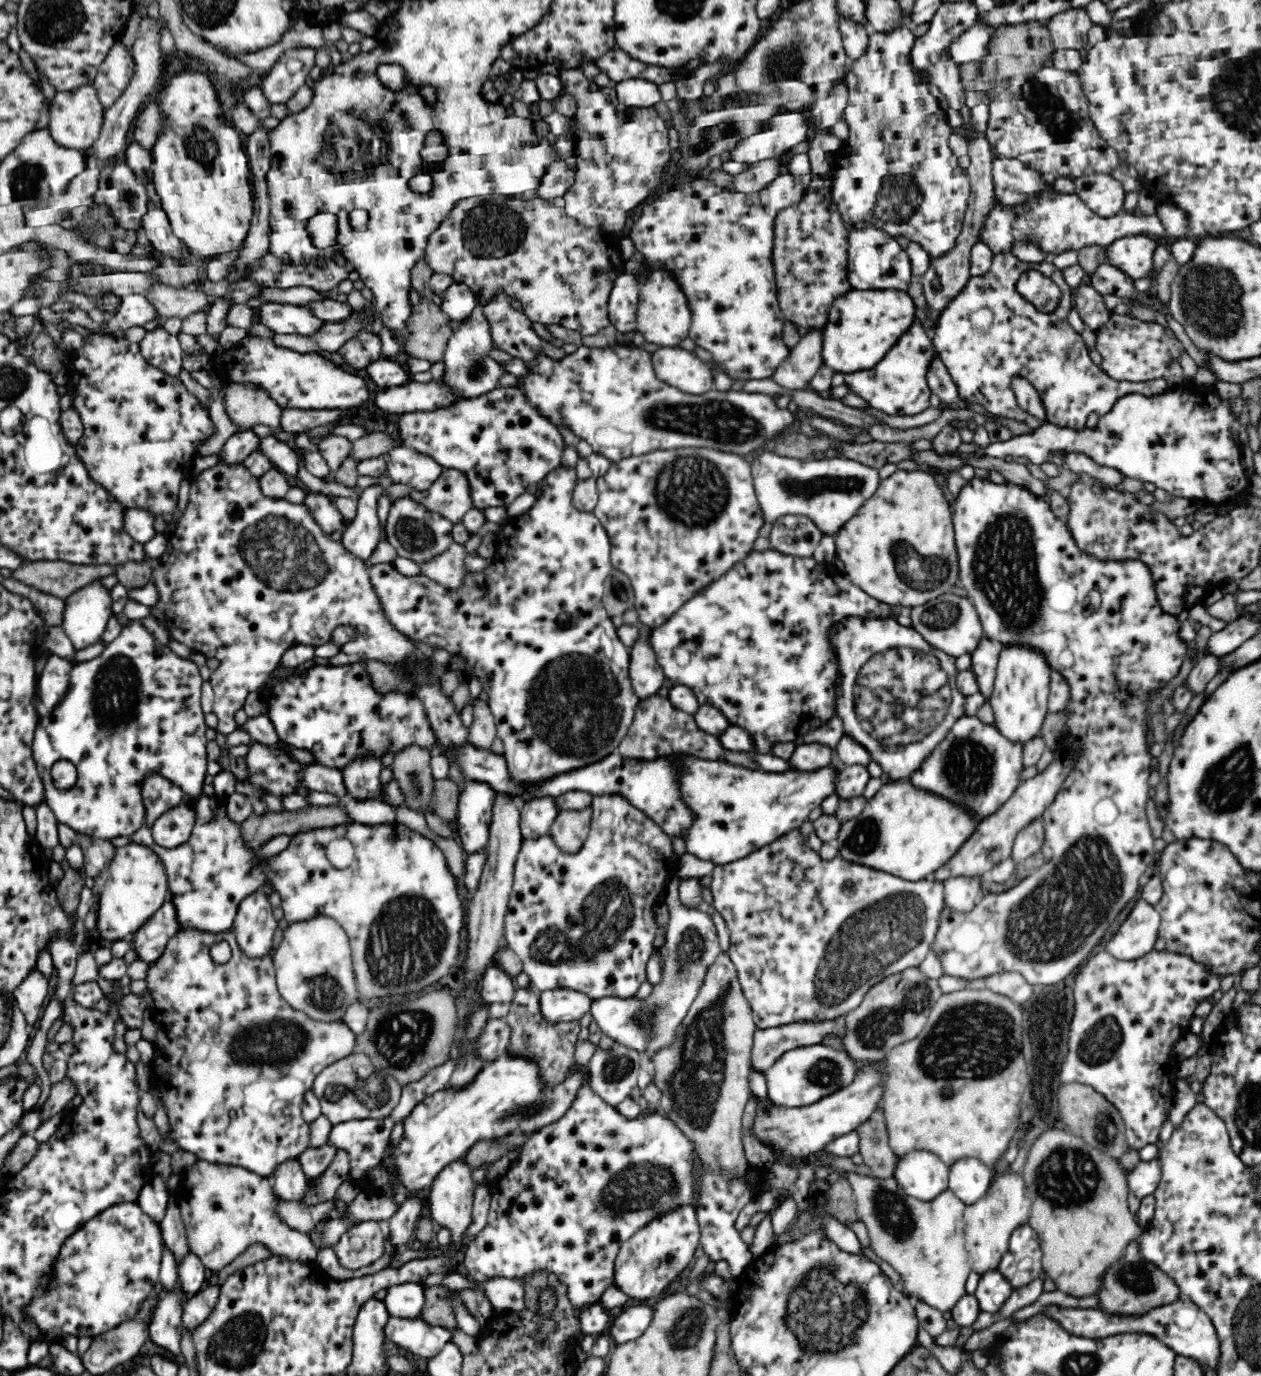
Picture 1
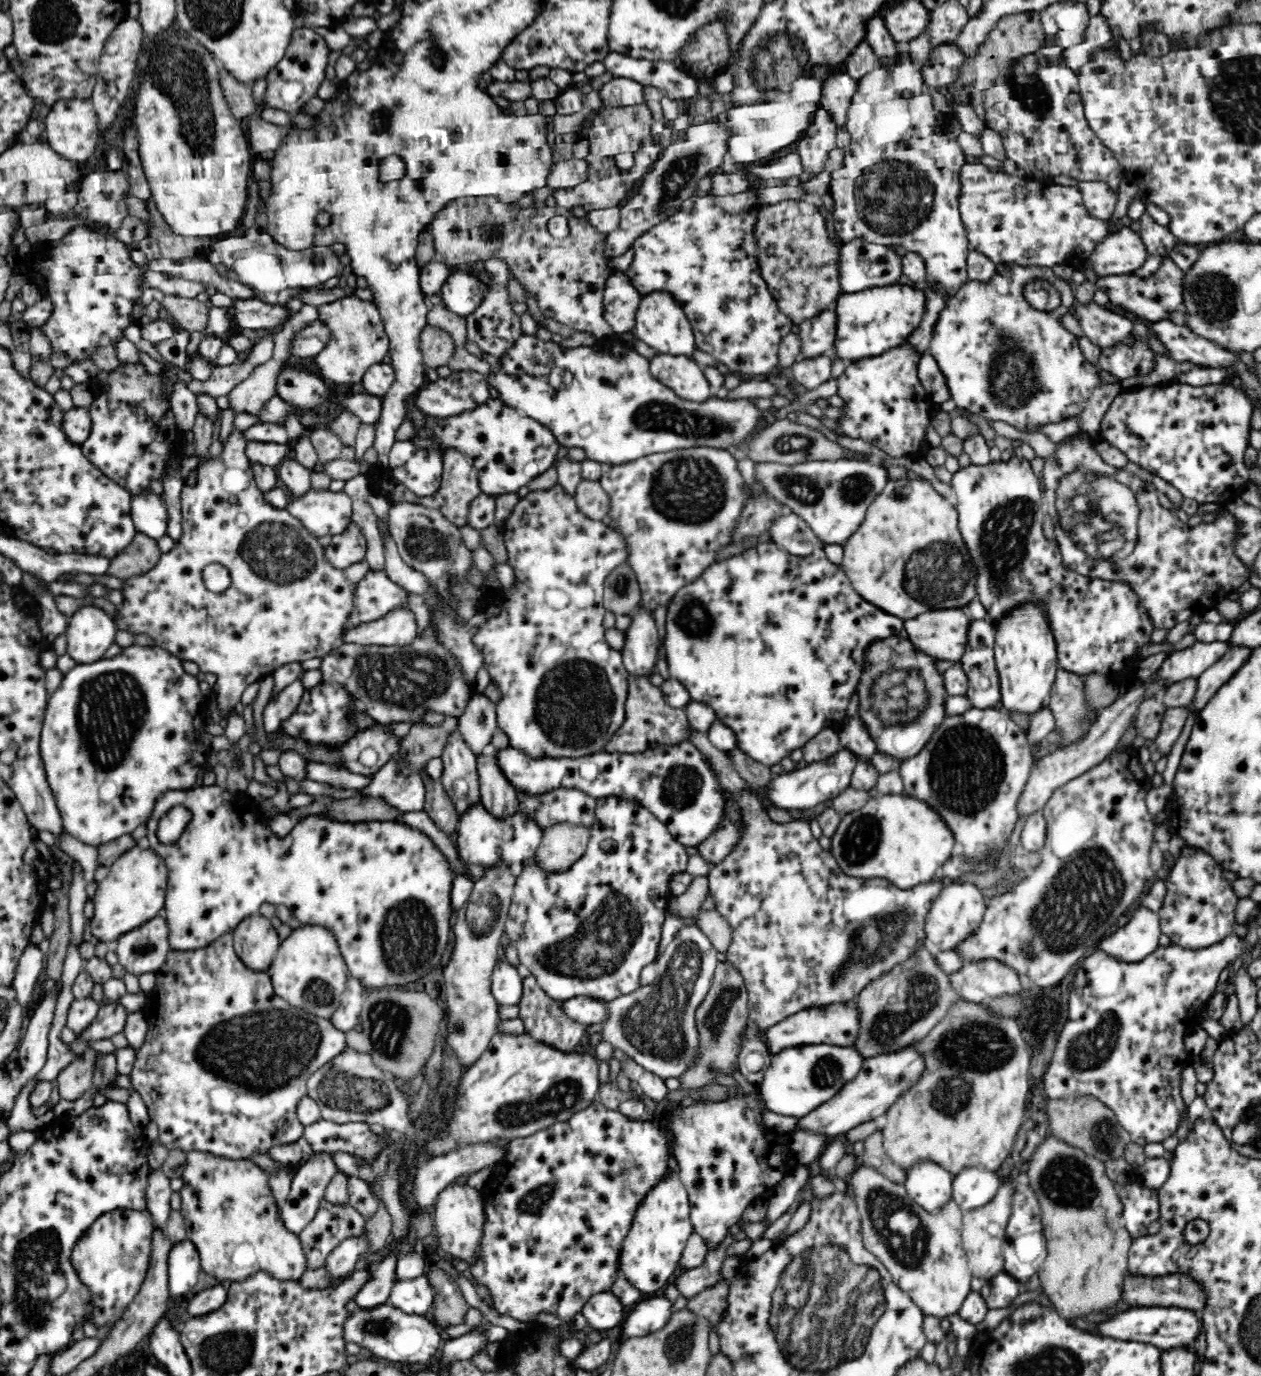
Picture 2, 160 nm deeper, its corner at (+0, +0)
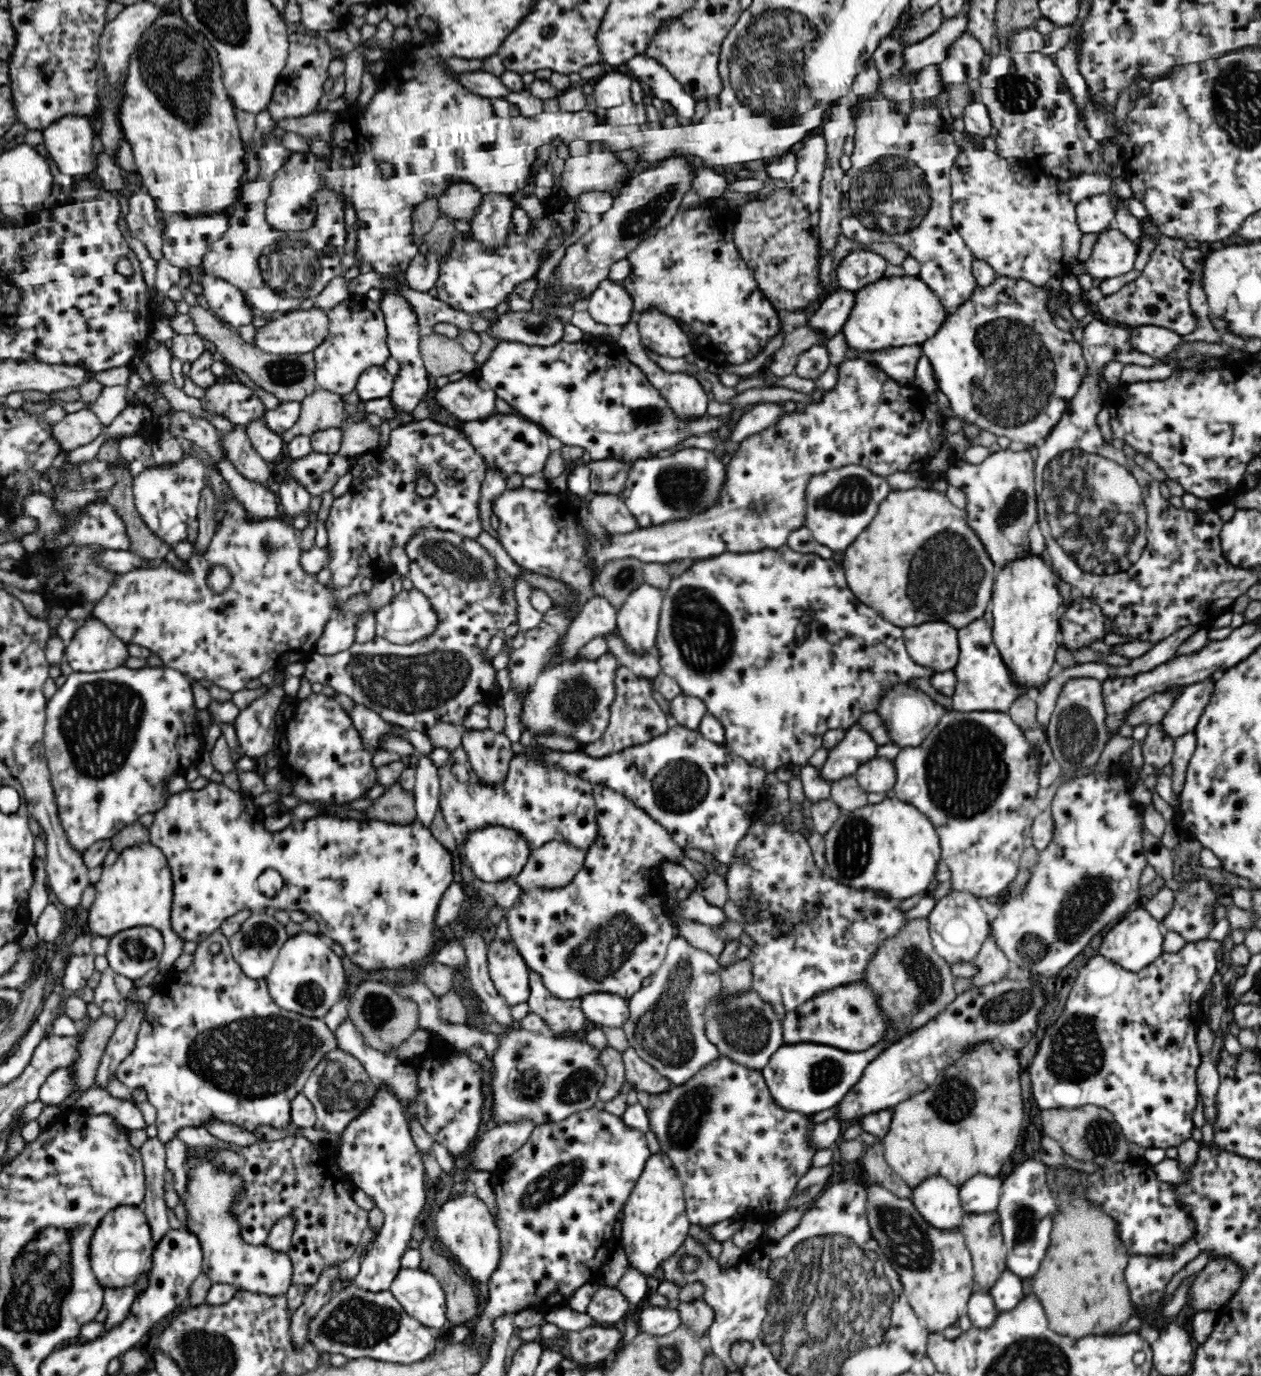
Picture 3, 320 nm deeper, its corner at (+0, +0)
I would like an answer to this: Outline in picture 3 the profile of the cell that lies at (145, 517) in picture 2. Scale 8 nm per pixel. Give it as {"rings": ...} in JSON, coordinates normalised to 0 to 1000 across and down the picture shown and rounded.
{"rings":[[[145,326],[144,333],[141,336],[132,336],[128,339],[121,336],[105,346],[105,360],[110,374],[125,390],[137,398],[144,393],[151,396],[155,394],[158,381],[156,368],[163,354],[167,354],[170,360],[171,371],[187,365],[182,351],[176,346],[171,336],[164,337],[158,330],[150,330]]]}

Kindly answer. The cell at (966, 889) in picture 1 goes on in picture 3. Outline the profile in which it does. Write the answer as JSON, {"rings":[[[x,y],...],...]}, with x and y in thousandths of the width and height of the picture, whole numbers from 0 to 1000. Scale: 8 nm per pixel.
{"rings":[[[753,648],[744,654],[737,664],[737,679],[741,691],[754,701],[772,701],[783,682],[785,669],[772,650],[766,648]]]}

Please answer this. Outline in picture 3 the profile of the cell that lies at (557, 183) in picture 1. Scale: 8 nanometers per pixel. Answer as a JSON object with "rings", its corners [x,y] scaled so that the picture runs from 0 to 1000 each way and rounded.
{"rings":[[[466,105],[466,111],[452,113],[448,116],[444,134],[452,143],[460,140],[476,138],[486,140],[498,130],[497,119],[489,111],[482,110],[478,105]]]}

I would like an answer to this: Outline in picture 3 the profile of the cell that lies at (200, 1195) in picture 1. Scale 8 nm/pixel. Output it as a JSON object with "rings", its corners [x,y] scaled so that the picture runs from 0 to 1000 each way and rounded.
{"rings":[[[152,842],[151,850],[150,850],[151,856],[148,862],[147,878],[149,881],[149,890],[147,890],[150,895],[155,897],[160,904],[162,910],[161,924],[163,924],[168,932],[183,933],[189,936],[190,938],[197,938],[201,940],[211,941],[213,943],[227,942],[230,936],[230,929],[232,929],[232,918],[228,911],[220,911],[213,906],[208,905],[199,906],[192,901],[190,898],[190,889],[183,881],[183,875],[186,875],[186,870],[190,868],[190,864],[193,859],[187,852],[180,852],[176,848],[170,848],[168,845],[162,842]]]}

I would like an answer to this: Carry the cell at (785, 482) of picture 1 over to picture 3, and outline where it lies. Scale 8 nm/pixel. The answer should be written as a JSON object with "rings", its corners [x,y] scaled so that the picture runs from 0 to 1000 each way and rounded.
{"rings":[[[679,337],[647,345],[640,352],[638,383],[642,384],[649,395],[669,401],[692,379],[698,366],[706,358],[706,352],[701,347]]]}

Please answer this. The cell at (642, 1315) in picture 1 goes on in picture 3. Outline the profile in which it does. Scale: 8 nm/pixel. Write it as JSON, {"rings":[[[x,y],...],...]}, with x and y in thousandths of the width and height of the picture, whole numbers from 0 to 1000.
{"rings":[[[517,948],[507,950],[507,962],[511,969],[519,971],[527,971],[536,967],[542,961],[537,952]]]}

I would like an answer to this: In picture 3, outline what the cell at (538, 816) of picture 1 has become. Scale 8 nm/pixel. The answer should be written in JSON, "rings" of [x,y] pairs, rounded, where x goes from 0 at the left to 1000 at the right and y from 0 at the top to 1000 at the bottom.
{"rings":[[[385,601],[379,605],[373,605],[370,610],[368,620],[372,629],[379,640],[385,642],[396,642],[401,639],[408,639],[412,635],[420,624],[419,612],[405,602]]]}

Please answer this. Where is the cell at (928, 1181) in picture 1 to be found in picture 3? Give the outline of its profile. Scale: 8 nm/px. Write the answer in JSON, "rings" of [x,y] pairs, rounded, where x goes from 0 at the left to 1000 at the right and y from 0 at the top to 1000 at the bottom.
{"rings":[[[739,855],[725,863],[723,874],[732,887],[745,895],[761,893],[767,883],[763,879],[761,863],[747,855]]]}

